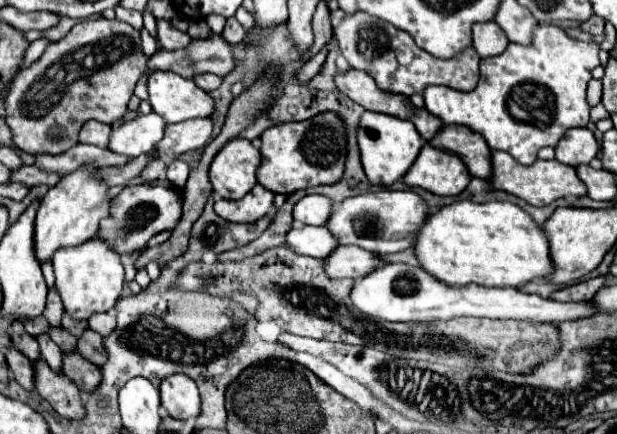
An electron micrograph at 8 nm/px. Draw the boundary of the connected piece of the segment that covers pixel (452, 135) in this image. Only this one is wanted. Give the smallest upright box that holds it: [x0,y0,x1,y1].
[429,126,491,178]

